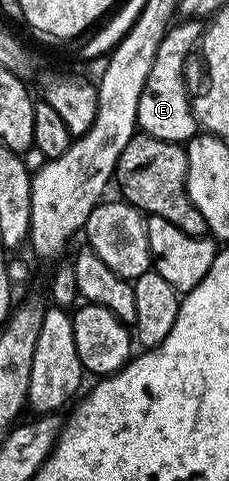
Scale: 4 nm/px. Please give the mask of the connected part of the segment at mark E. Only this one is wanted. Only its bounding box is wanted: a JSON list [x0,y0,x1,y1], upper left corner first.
[137,20,203,143]

